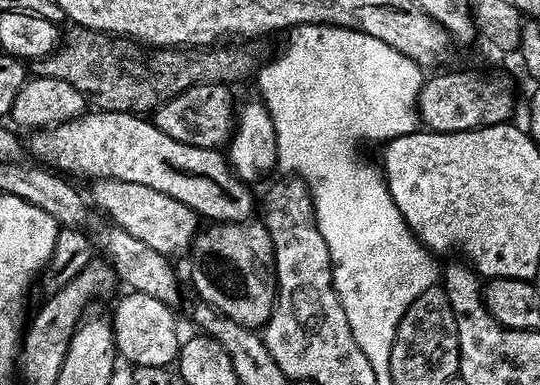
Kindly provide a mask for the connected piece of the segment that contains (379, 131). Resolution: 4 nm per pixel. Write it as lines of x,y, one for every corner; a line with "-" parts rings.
313,23
293,28
291,35
294,36
286,52
258,71
260,99
274,126
278,154
276,167
282,173
304,180
310,190
314,223
330,254
334,292
360,353
368,358
370,351
359,345
382,343
382,339
366,339
366,335
382,335
382,331
390,331
394,339
400,317
404,317
408,305
439,282
440,271
437,266
434,268
435,258
410,232
404,217
396,209
385,178
375,168
374,172
358,163
353,139
389,141
401,135
411,135
420,123
416,102
424,82
424,71
413,59
404,57
404,53
396,53
396,49
384,45
384,41
376,41
376,37
350,31
347,27

